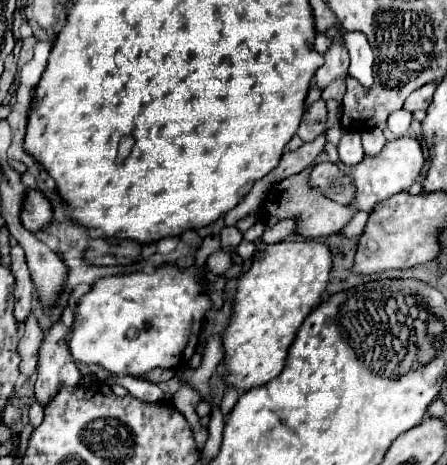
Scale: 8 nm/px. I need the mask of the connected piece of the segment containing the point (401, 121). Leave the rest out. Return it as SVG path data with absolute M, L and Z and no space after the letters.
M401 109L401 111L395 111L389 115L387 119L387 129L395 135L395 137L401 137L409 131L409 125L411 125L411 113Z

